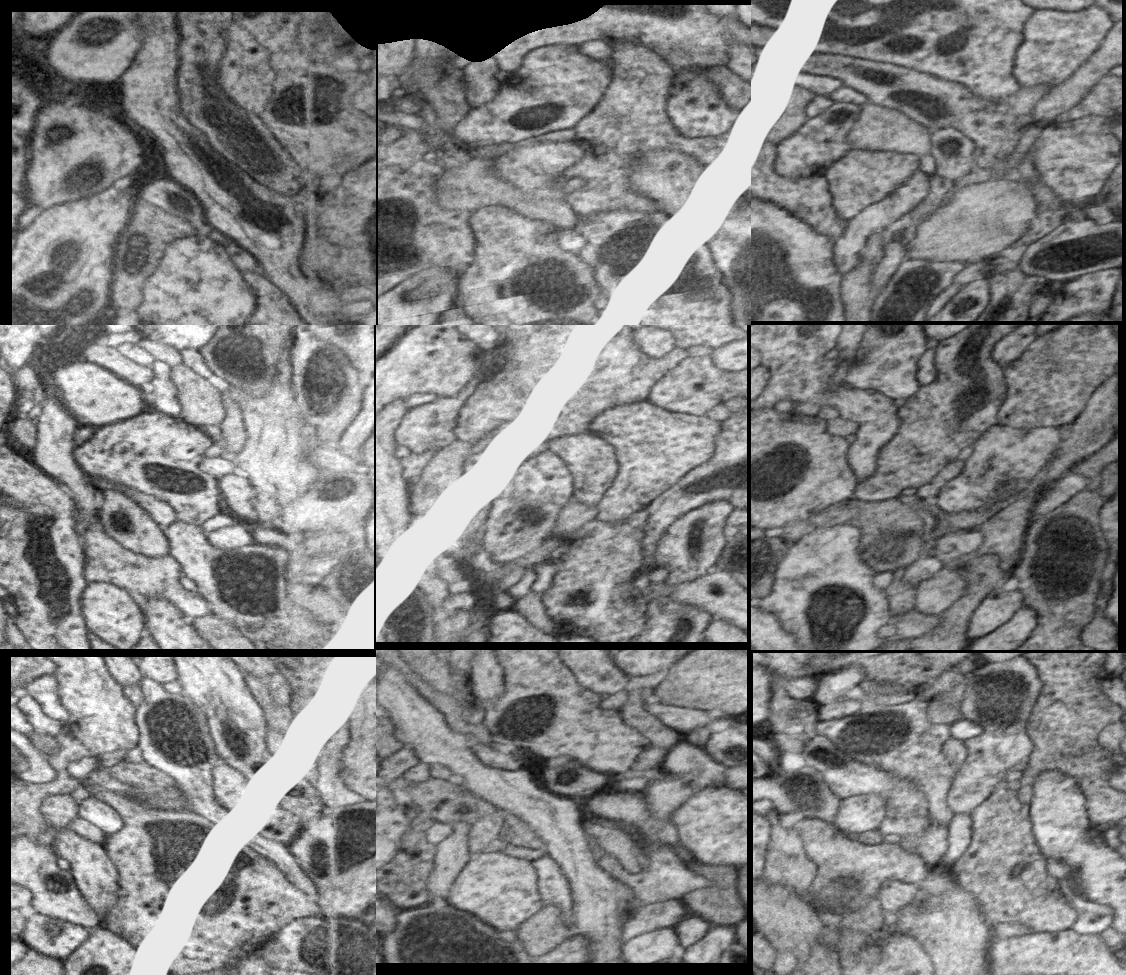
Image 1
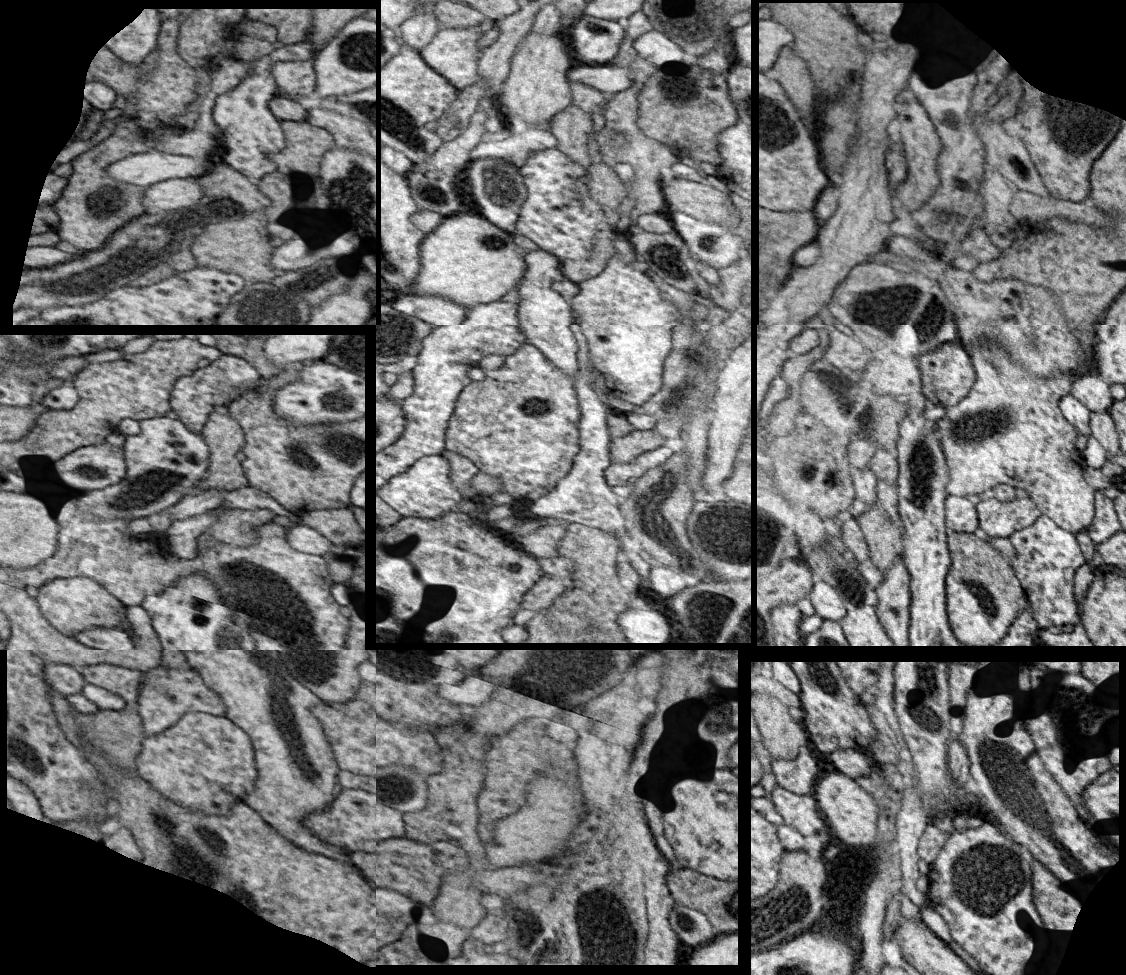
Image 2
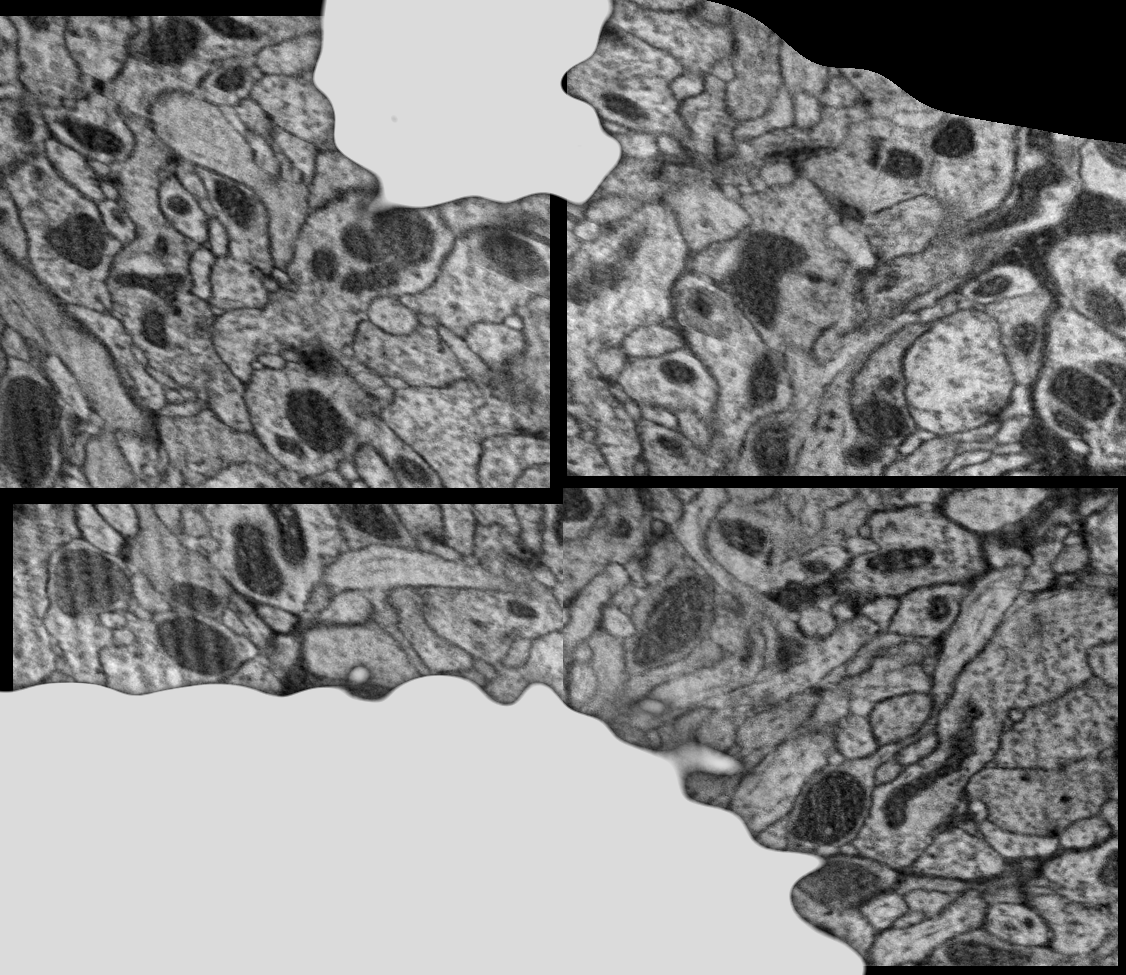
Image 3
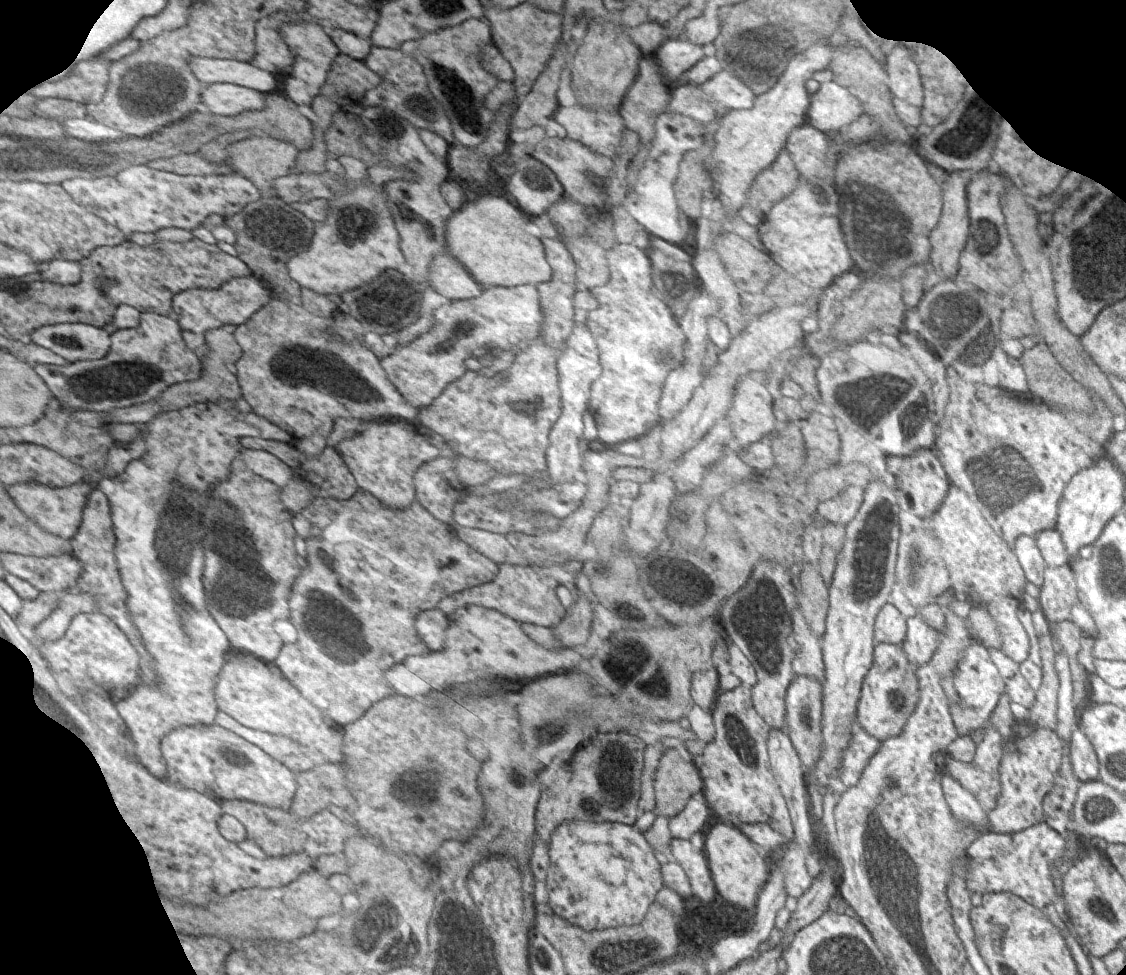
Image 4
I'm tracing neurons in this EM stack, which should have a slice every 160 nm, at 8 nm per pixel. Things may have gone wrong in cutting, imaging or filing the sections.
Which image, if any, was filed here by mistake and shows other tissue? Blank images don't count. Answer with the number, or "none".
none

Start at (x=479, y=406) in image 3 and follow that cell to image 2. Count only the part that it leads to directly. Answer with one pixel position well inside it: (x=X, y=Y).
(x=423, y=489)

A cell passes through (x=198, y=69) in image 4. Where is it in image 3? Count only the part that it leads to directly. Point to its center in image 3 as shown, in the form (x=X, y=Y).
(x=92, y=528)

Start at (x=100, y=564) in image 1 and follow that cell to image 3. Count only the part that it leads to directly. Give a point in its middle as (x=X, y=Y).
(x=894, y=671)

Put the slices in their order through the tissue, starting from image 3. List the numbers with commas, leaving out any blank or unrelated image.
3, 1, 4, 2

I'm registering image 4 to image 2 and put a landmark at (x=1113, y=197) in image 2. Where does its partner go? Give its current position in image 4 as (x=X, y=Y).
(x=1121, y=344)

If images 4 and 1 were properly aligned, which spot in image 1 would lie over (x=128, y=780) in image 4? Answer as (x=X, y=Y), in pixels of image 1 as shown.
(x=589, y=26)

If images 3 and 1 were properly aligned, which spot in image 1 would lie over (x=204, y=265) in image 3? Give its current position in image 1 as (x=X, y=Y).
(x=928, y=355)

